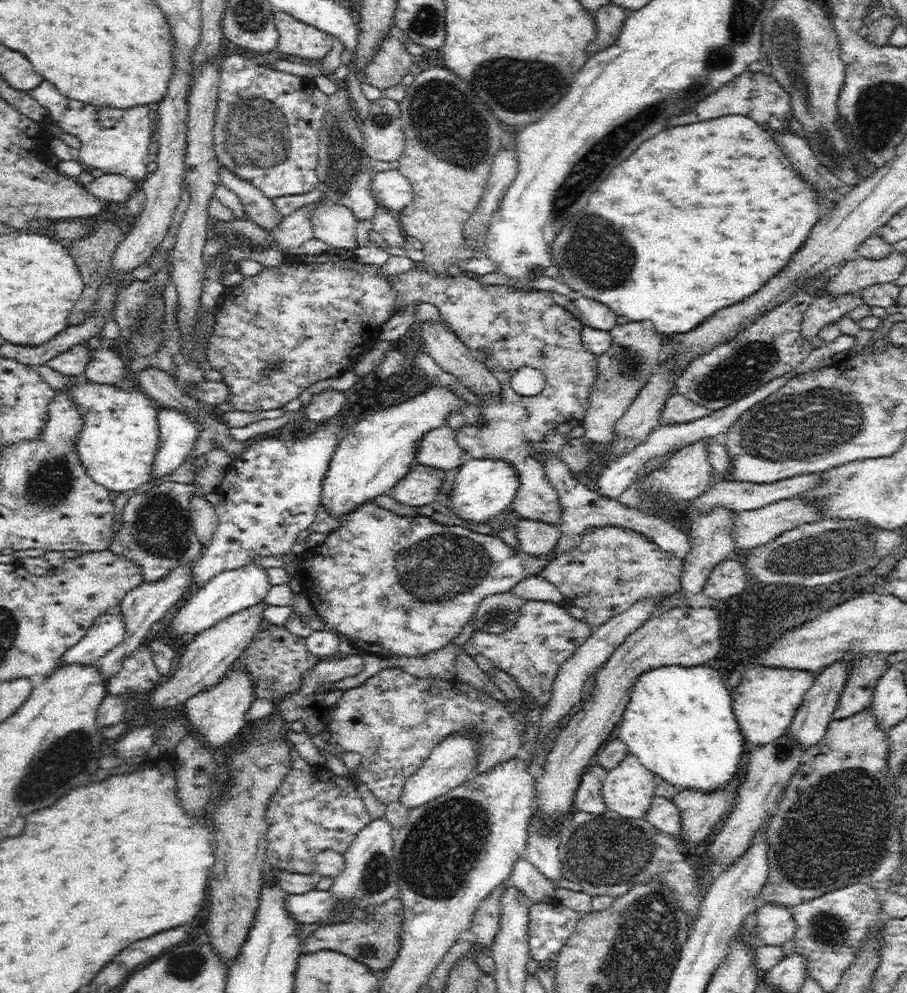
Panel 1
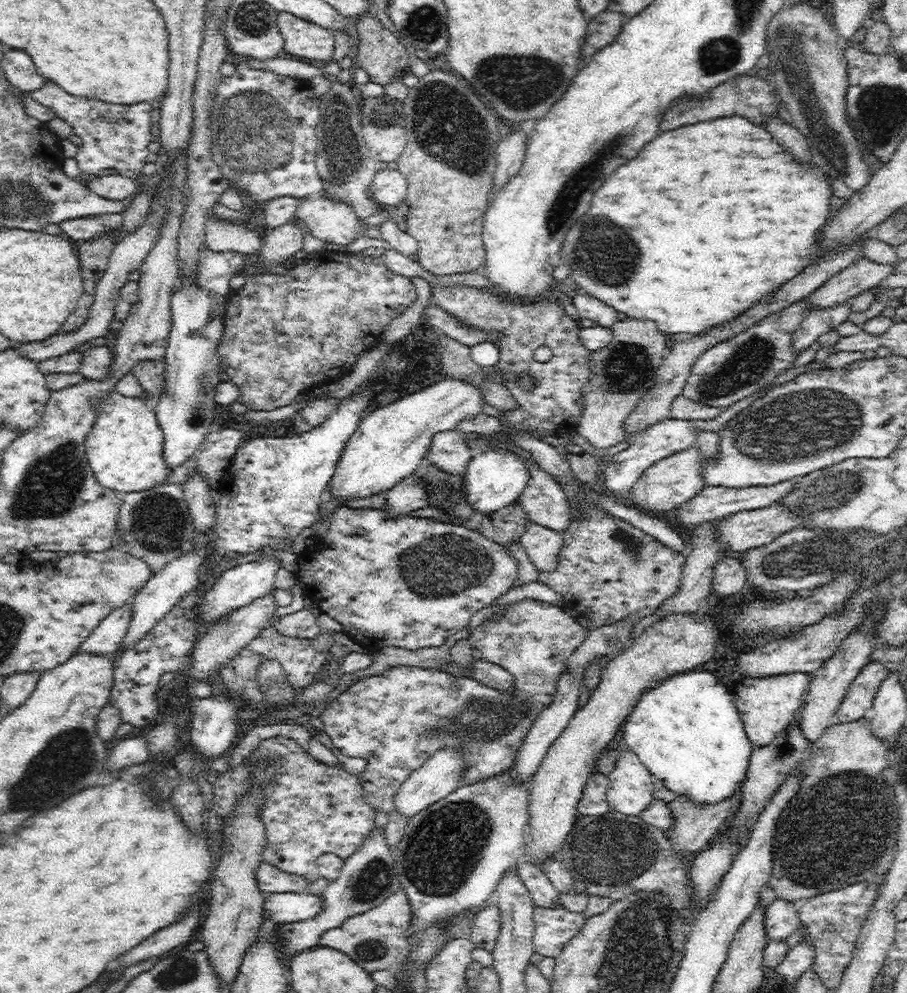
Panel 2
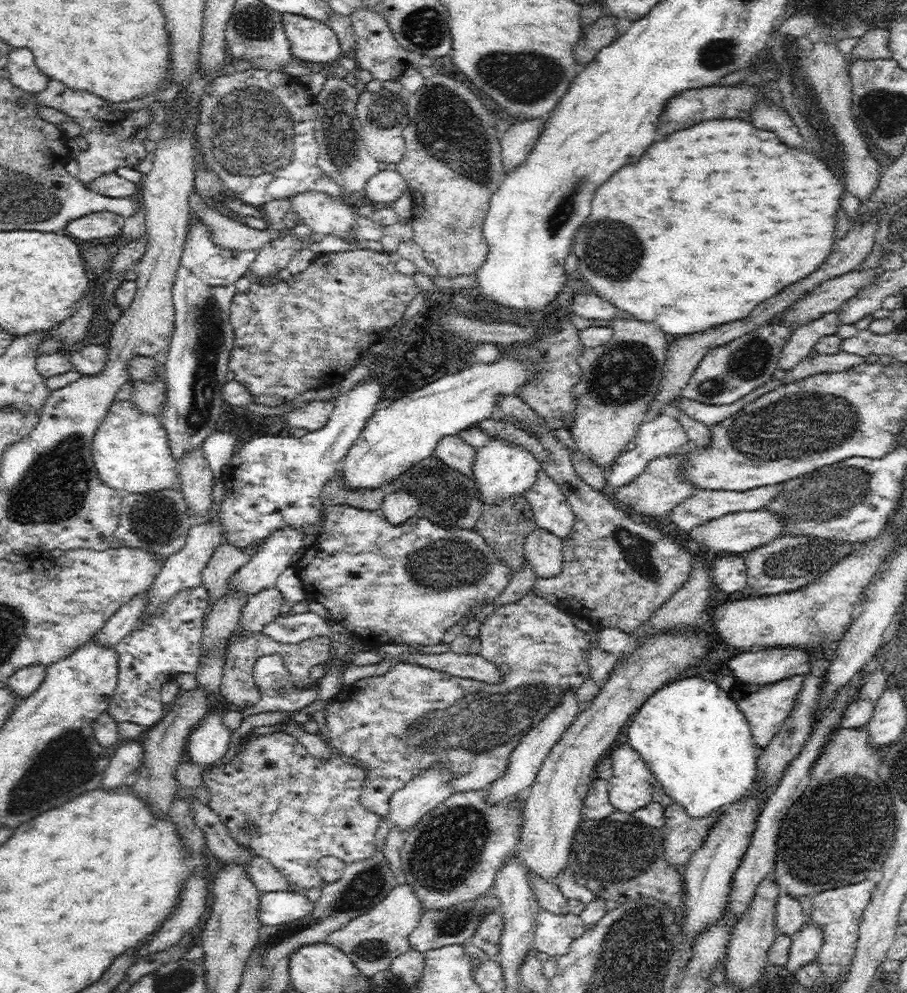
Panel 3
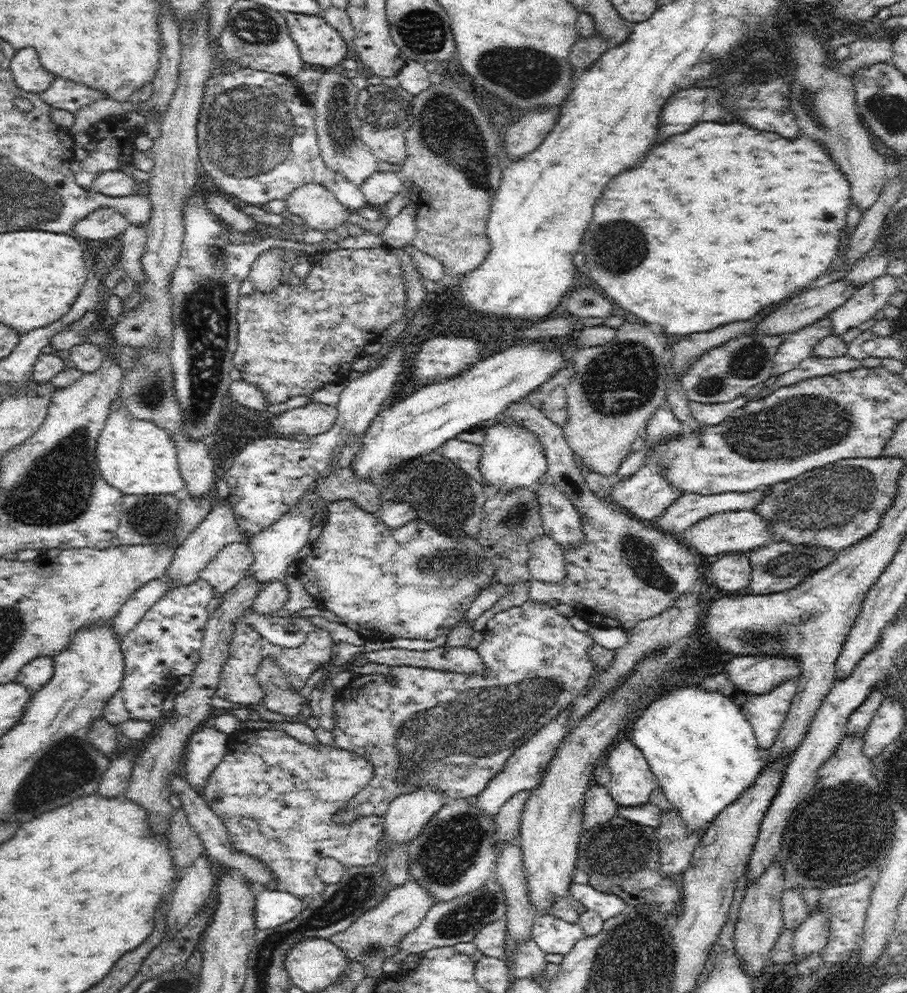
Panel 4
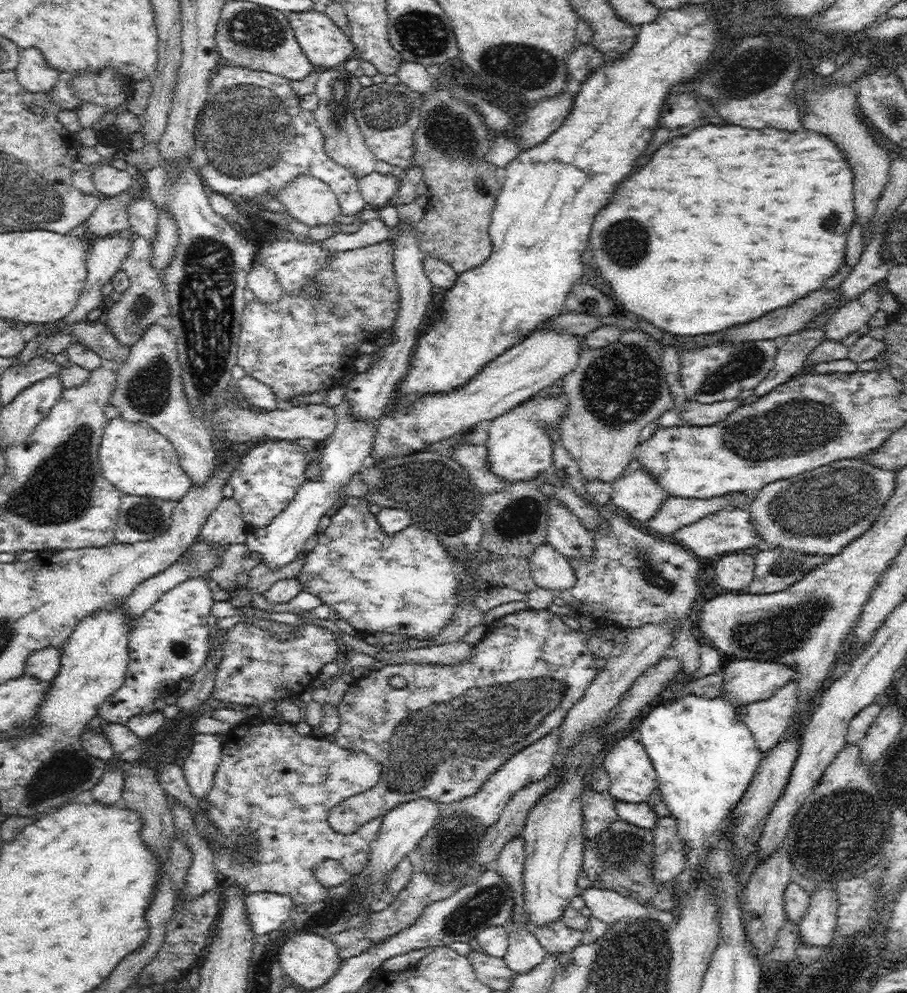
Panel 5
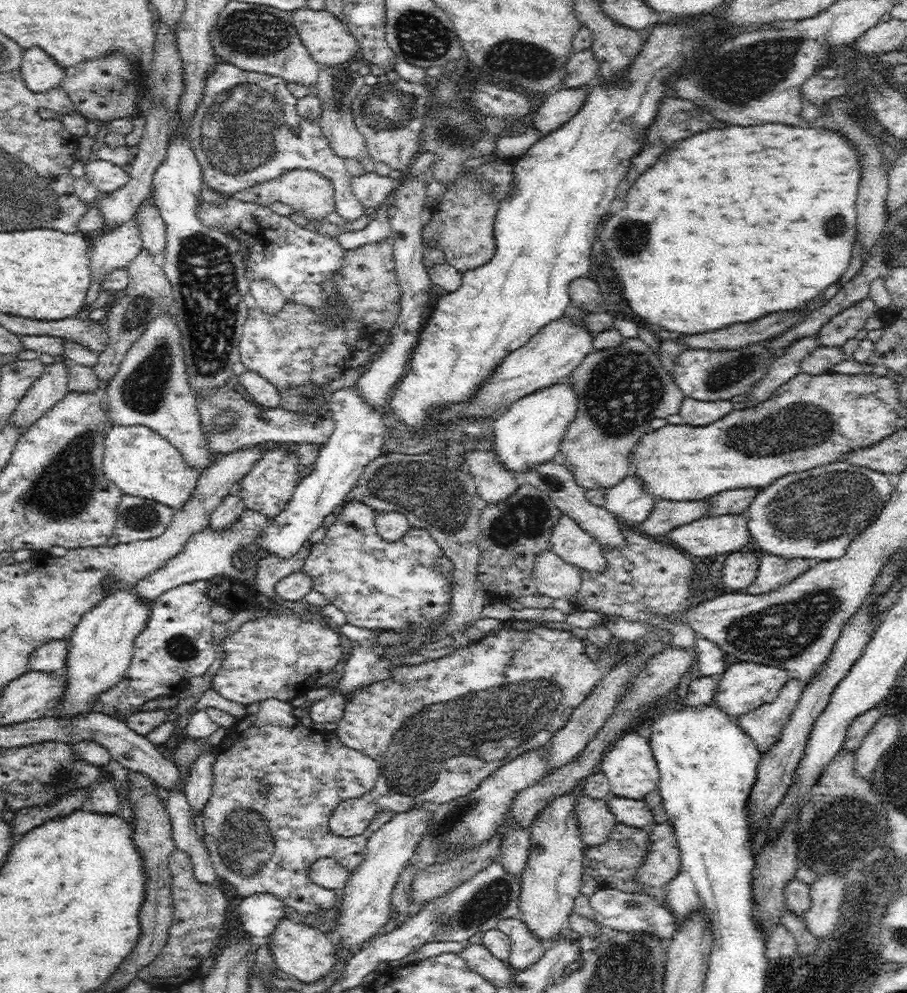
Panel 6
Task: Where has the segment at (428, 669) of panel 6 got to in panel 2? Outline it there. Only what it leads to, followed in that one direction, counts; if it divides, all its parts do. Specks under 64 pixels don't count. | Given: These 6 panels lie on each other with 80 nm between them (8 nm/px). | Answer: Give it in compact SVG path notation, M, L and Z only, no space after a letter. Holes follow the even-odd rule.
M525 598L507 605L501 619L479 624L468 638L472 648L481 650L482 659L497 664L513 676L511 697L502 697L498 689L474 678L454 676L436 668L402 665L352 682L319 716L333 746L346 756L366 758L367 766L359 774L363 797L373 809L390 813L395 806L395 794L403 782L440 748L459 747L465 753L463 784L474 784L511 768L517 750L523 745L523 738L538 714L552 704L556 696L556 682L566 670L567 658L582 644L588 633L589 630L584 629L577 618L569 616L559 606Z

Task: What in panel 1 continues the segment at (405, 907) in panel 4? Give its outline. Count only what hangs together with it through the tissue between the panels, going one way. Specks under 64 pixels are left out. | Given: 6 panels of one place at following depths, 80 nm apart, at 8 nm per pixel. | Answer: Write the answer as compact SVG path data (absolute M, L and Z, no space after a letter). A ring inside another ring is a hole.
M392 898L366 916L360 914L352 920L318 925L312 934L309 934L308 941L303 946L303 953L314 954L320 950L332 950L363 962L374 971L387 970L401 950L402 908L401 898Z

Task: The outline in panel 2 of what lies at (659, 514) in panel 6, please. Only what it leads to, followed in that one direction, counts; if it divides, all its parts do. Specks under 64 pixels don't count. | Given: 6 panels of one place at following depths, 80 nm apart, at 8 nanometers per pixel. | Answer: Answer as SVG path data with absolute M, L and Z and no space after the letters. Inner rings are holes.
M797 480L782 481L778 484L770 484L768 486L746 486L746 488L730 488L729 486L704 486L704 488L694 498L688 500L677 508L677 517L684 526L689 528L704 524L704 522L712 522L716 518L723 519L742 512L743 510L756 510L770 506L772 503L780 502L792 489L795 489Z

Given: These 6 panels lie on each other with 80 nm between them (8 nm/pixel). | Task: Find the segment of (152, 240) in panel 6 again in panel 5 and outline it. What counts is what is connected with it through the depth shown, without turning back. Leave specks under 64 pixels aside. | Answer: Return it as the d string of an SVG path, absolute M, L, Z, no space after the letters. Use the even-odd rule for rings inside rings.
M148 196L133 199L128 203L126 213L128 213L128 222L134 233L147 238L148 241L156 236L158 207Z

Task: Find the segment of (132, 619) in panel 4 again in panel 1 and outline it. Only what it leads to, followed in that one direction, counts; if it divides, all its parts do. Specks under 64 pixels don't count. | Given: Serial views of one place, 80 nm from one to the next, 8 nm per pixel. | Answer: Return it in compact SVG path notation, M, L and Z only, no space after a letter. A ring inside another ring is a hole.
M120 609L100 614L96 616L94 624L87 629L84 638L64 652L60 666L56 667L64 668L64 665L70 663L96 665L98 659L122 642L124 633L125 620Z

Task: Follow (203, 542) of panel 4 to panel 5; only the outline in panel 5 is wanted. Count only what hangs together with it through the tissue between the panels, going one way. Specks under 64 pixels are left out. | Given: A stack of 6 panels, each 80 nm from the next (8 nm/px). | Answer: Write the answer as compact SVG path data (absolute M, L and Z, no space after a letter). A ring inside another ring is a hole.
M232 497L220 500L218 508L213 510L204 522L196 542L206 541L210 545L222 548L231 544L245 544L248 525L242 519L240 505Z

